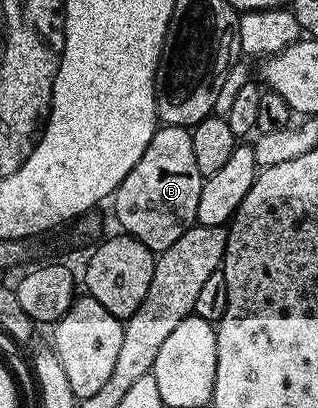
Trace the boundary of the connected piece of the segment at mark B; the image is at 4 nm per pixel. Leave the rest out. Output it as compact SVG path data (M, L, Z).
M163 125L149 141L141 161L115 190L115 219L122 230L153 253L169 249L177 237L196 226L197 201L201 197L204 175L193 157L191 133L185 127Z

